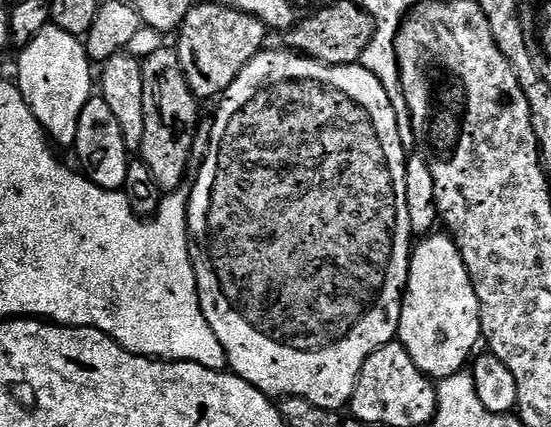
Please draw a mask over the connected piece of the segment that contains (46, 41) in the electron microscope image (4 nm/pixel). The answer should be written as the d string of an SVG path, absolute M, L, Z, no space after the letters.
M49 26L41 30L41 34L37 34L37 38L25 45L18 55L17 87L29 110L33 110L33 118L37 118L52 145L74 149L81 110L85 110L93 95L93 65L87 57L86 43L78 36L65 34L65 30Z

